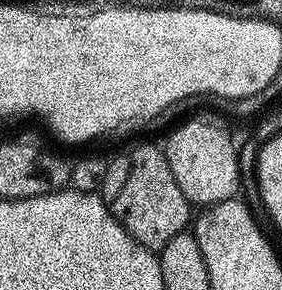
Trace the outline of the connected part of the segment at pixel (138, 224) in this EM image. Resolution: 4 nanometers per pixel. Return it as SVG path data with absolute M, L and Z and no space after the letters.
M160 145L133 146L115 155L113 162L111 158L105 168L105 178L99 184L99 193L111 216L115 216L126 232L148 250L160 252L167 240L175 240L175 236L186 233L190 225L191 204L183 192L179 192L179 184L175 184L175 176L171 176Z

